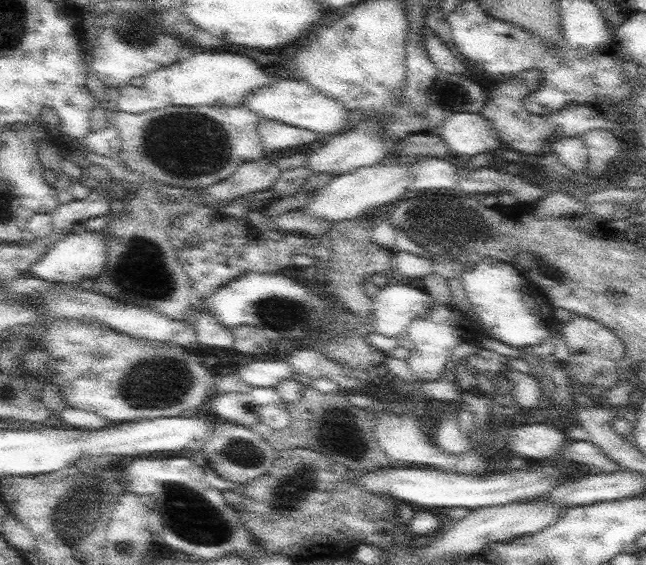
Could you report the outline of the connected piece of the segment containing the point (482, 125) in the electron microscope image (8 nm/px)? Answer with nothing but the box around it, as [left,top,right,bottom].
[440,112,504,156]

